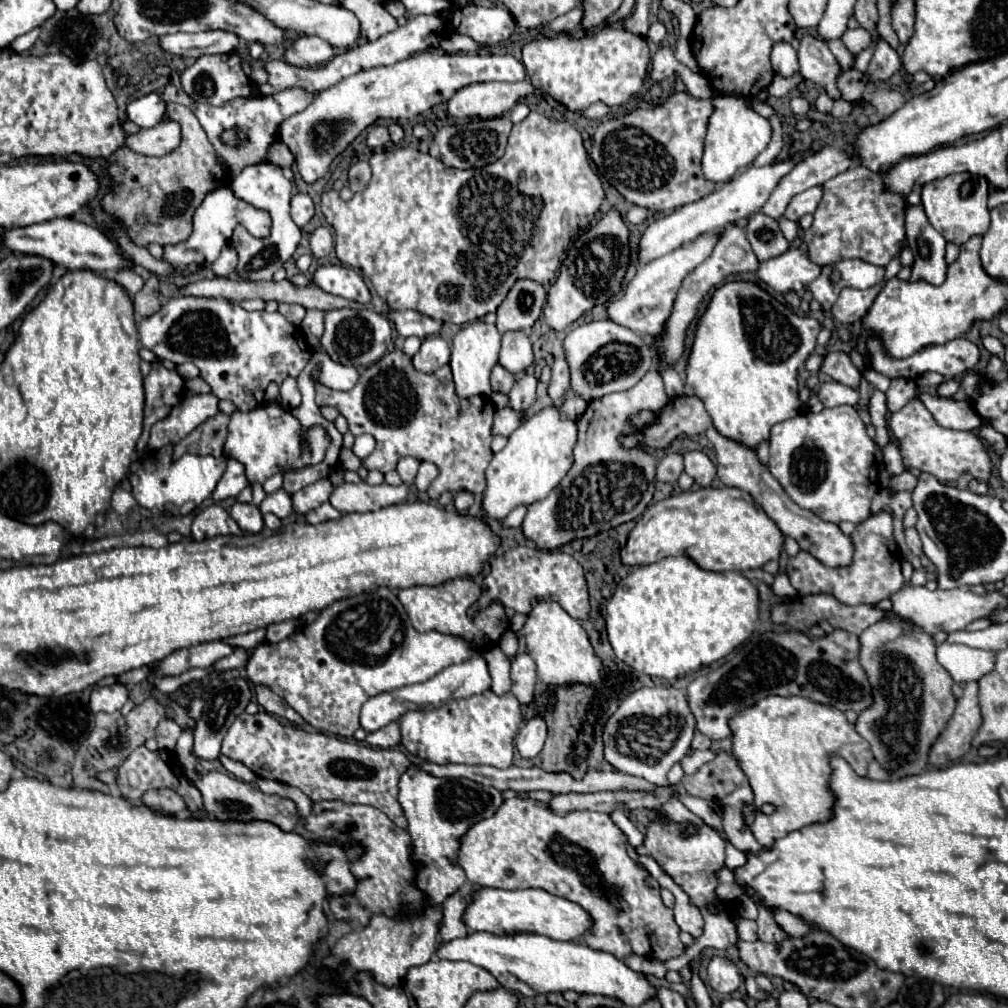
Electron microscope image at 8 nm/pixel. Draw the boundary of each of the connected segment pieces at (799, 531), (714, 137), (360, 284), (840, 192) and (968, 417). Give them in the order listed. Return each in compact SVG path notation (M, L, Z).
M713 426L705 434L717 454L717 478L725 486L733 486L733 488L741 488L741 490L749 492L753 496L753 500L765 510L765 514L779 526L779 530L785 536L795 538L803 550L813 554L825 566L833 566L833 568L849 566L851 556L853 556L853 544L851 544L851 538L839 530L837 524L825 522L825 520L817 518L811 510L803 510L795 502L791 502L791 498L785 494L785 490L781 490L781 484L769 474L769 470L765 466L759 464L757 454L751 448L745 448L729 438L723 438Z
M715 96L715 112L709 118L705 150L703 150L703 174L709 182L723 184L733 180L739 168L749 166L759 152L765 150L771 138L771 126L767 118L759 116L747 106L747 98L721 98Z
M319 266L313 276L315 284L329 294L343 296L345 300L359 302L363 306L371 304L371 292L363 278L347 266Z
M851 166L845 174L825 182L823 192L811 228L801 232L811 262L825 266L841 258L861 258L875 266L887 266L901 252L907 204L903 196L883 188L883 174L873 174L865 166Z
M919 394L919 400L927 406L927 410L933 414L939 426L951 428L951 430L977 430L981 426L981 416L969 406L965 400L953 400L953 398L939 398L929 394Z

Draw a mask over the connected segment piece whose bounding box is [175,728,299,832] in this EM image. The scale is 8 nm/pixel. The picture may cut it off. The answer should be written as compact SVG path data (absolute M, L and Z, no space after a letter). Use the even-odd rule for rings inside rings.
M185 728L179 742L179 748L175 748L175 754L185 770L185 776L199 788L199 792L203 794L203 806L207 808L207 812L211 812L215 818L221 820L249 820L249 818L257 818L257 820L269 820L277 826L281 826L281 830L293 830L299 816L297 816L297 808L295 802L285 798L285 796L277 796L277 794L265 794L263 790L259 790L257 786L237 780L235 776L229 774L221 774L221 772L209 772L205 776L201 776L195 770L195 758L191 756L191 746L193 746L193 728Z

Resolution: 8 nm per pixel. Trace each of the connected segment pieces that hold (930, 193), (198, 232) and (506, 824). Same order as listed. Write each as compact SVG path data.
M951 174L937 182L923 186L921 202L931 226L945 236L947 242L963 244L973 236L983 236L989 230L989 208L987 208L989 182L977 174Z
M225 186L215 188L197 206L197 210L193 214L193 232L191 232L191 236L185 242L165 246L165 260L171 262L175 268L183 268L189 262L197 262L199 266L209 266L217 258L221 248L231 240L233 228L237 224L265 224L265 230L267 230L269 216L263 210L253 210L253 206L241 202L229 188L225 188Z
M509 798L491 818L473 824L459 840L459 866L467 870L467 880L485 888L543 888L555 896L567 898L583 906L591 918L593 928L587 930L581 940L595 948L625 960L629 954L643 954L655 960L669 960L669 956L681 956L687 946L679 940L679 926L673 920L673 910L665 908L659 890L645 886L647 872L637 866L625 852L627 836L613 824L609 814L575 810L565 816L551 812L547 802L533 798Z

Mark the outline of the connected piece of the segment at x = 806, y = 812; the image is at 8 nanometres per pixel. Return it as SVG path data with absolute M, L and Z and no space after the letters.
M763 698L761 702L753 704L749 710L743 710L729 722L733 730L733 756L741 762L741 768L753 788L755 794L755 806L769 802L777 810L769 816L757 812L757 818L751 826L753 836L757 842L771 850L773 842L777 838L787 836L793 830L801 830L811 824L823 824L833 818L833 804L835 794L831 790L831 758L841 756L849 762L849 766L855 770L857 776L867 774L867 766L873 760L873 754L869 750L869 742L865 742L853 728L853 724L847 722L845 714L833 706L825 706L819 702L809 702L807 698Z

